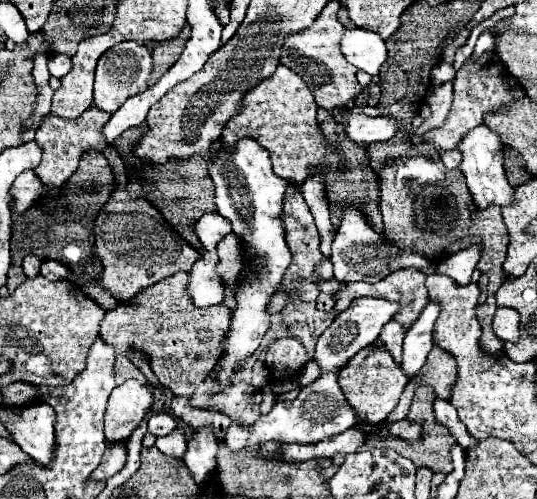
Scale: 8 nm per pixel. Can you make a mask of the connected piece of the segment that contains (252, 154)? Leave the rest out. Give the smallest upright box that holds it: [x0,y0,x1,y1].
[209,138,291,394]

